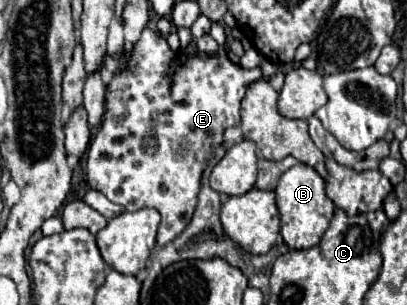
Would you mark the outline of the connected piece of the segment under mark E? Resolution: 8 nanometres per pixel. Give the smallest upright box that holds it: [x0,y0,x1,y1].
[86,28,260,246]

